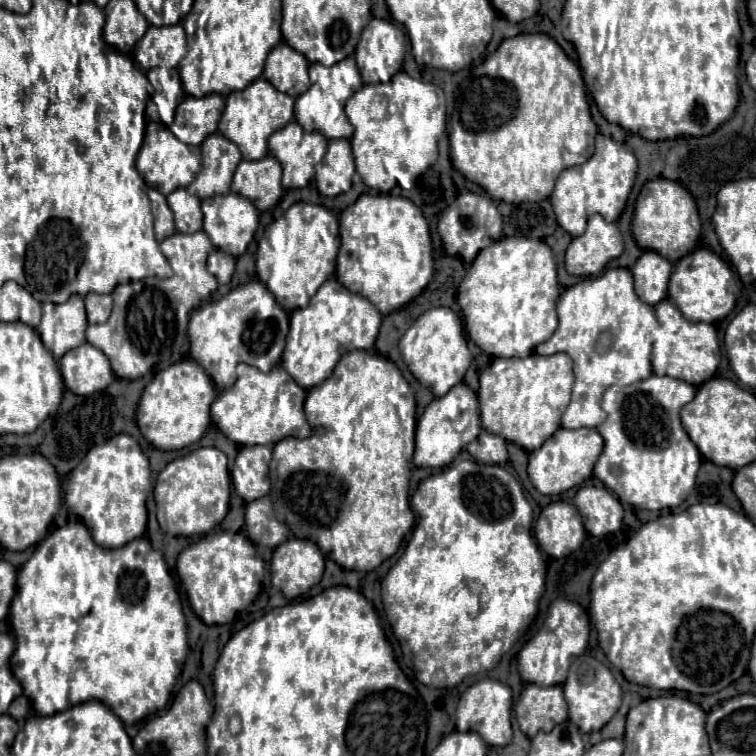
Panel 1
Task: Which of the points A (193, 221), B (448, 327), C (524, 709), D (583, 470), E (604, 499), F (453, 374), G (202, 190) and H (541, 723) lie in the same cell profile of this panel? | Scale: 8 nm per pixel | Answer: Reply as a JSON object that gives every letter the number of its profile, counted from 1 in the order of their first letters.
{"A":1,"B":2,"C":3,"D":4,"E":5,"F":2,"G":6,"H":3}

